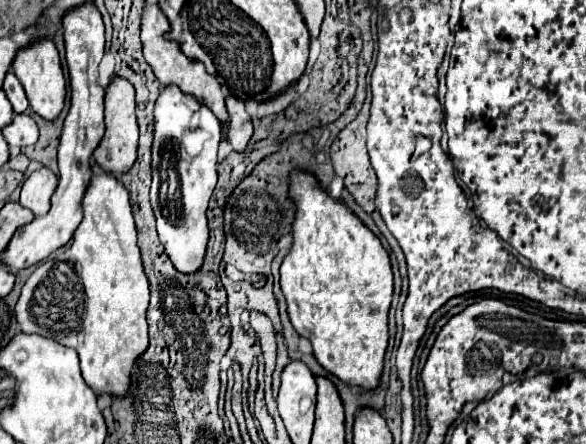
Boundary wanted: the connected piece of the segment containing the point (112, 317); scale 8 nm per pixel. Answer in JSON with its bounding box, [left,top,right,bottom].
[16,174,148,398]

